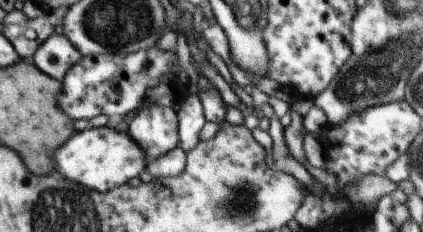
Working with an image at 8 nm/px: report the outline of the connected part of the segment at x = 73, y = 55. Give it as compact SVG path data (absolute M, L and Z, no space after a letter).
M53 34L36 49L33 57L42 73L62 82L82 55L64 35Z

